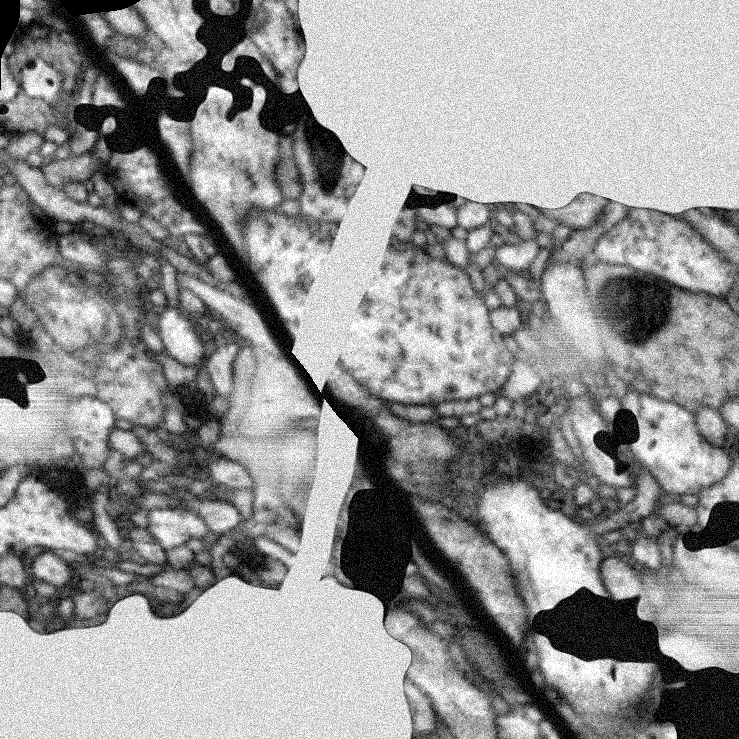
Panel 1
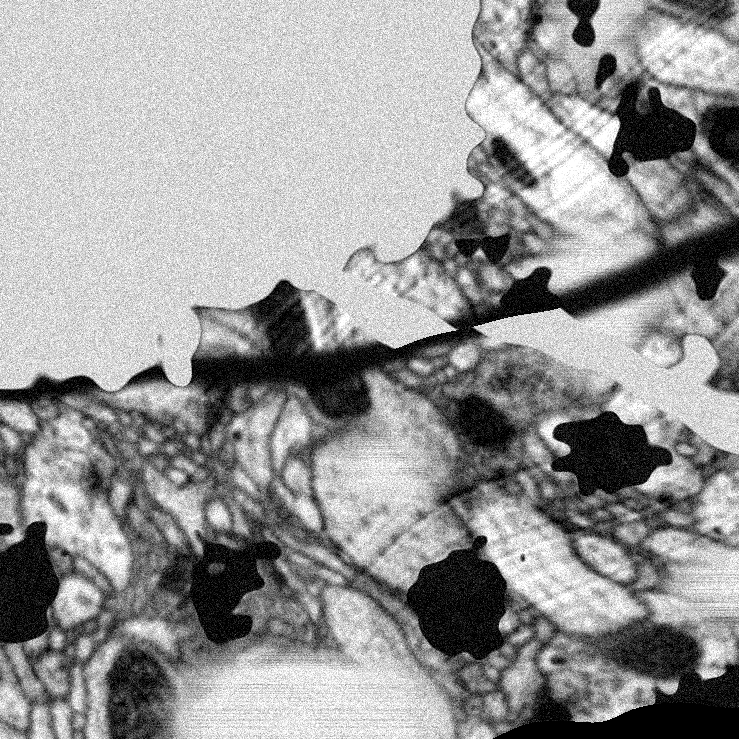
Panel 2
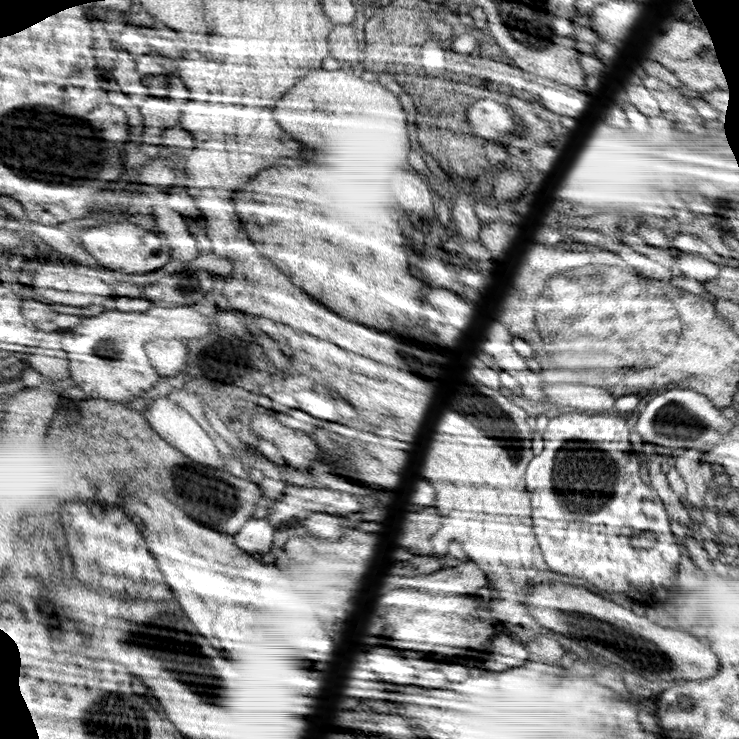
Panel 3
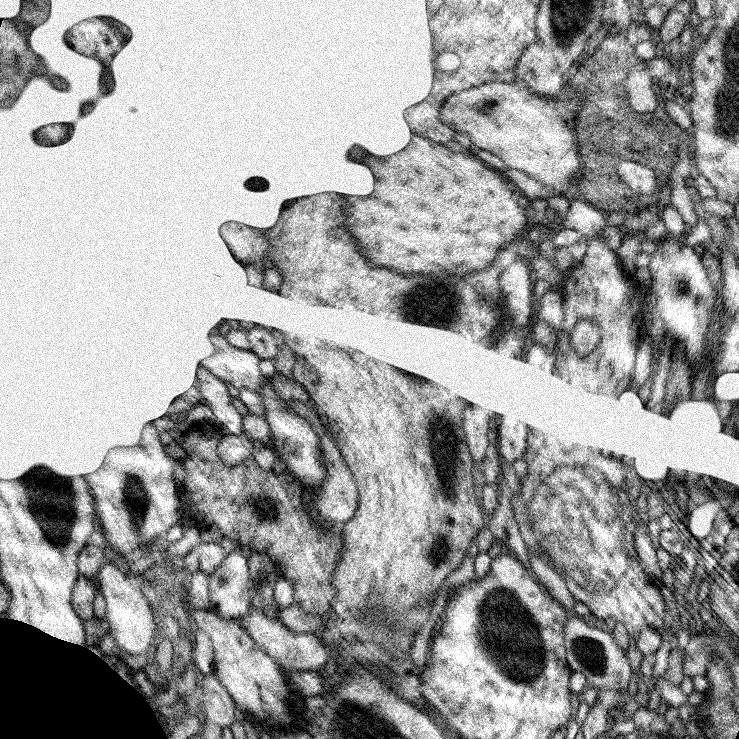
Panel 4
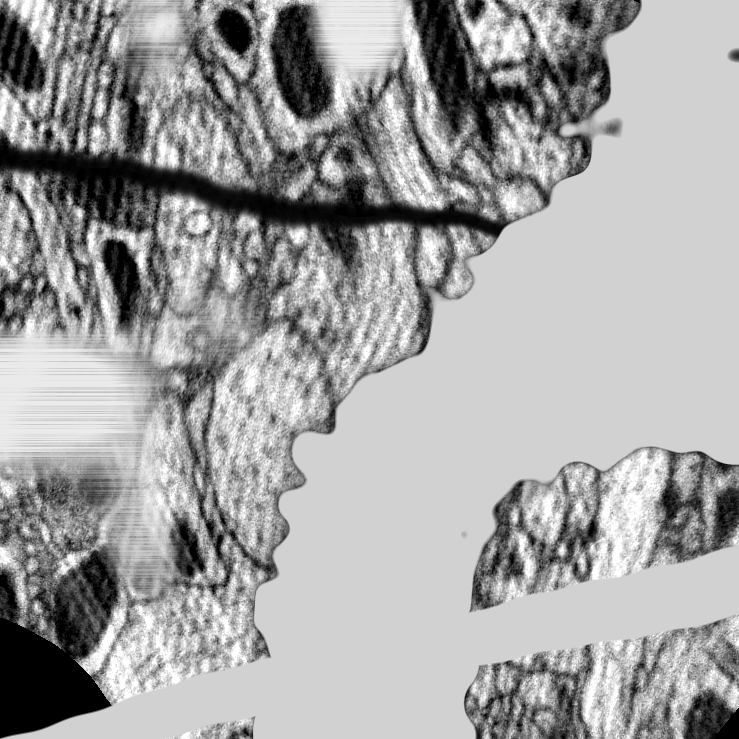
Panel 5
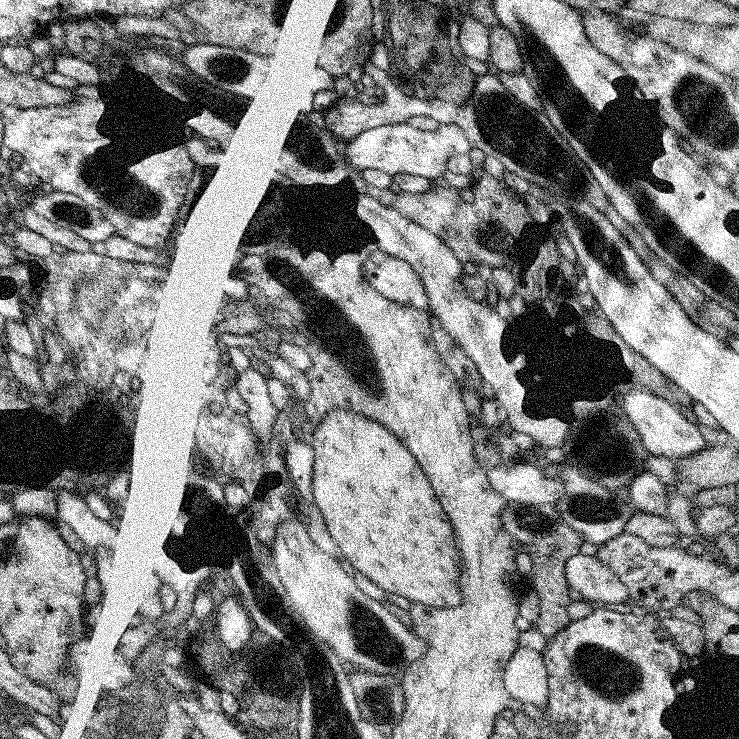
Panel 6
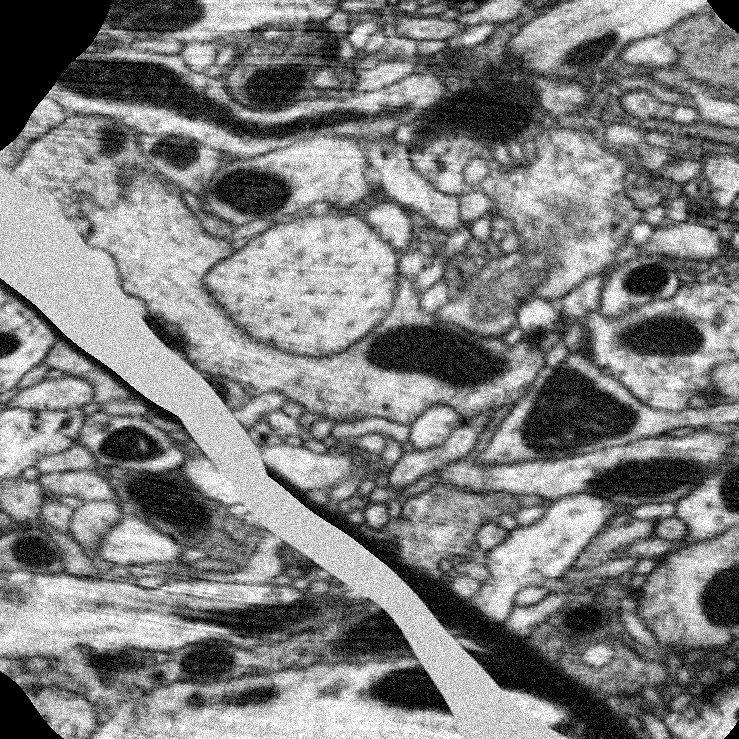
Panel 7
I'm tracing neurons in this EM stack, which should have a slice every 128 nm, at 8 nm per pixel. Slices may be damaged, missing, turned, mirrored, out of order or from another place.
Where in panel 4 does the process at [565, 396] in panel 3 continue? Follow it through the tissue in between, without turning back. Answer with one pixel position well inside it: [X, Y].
[553, 583]

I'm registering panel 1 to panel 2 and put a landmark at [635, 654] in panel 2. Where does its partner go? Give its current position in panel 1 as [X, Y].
[626, 708]

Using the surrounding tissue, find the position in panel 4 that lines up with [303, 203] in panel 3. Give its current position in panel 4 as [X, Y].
[412, 168]

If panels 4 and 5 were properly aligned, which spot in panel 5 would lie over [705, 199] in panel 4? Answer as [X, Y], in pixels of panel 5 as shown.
[62, 320]

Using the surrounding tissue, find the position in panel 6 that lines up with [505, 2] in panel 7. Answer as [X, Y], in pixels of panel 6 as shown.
[41, 506]

